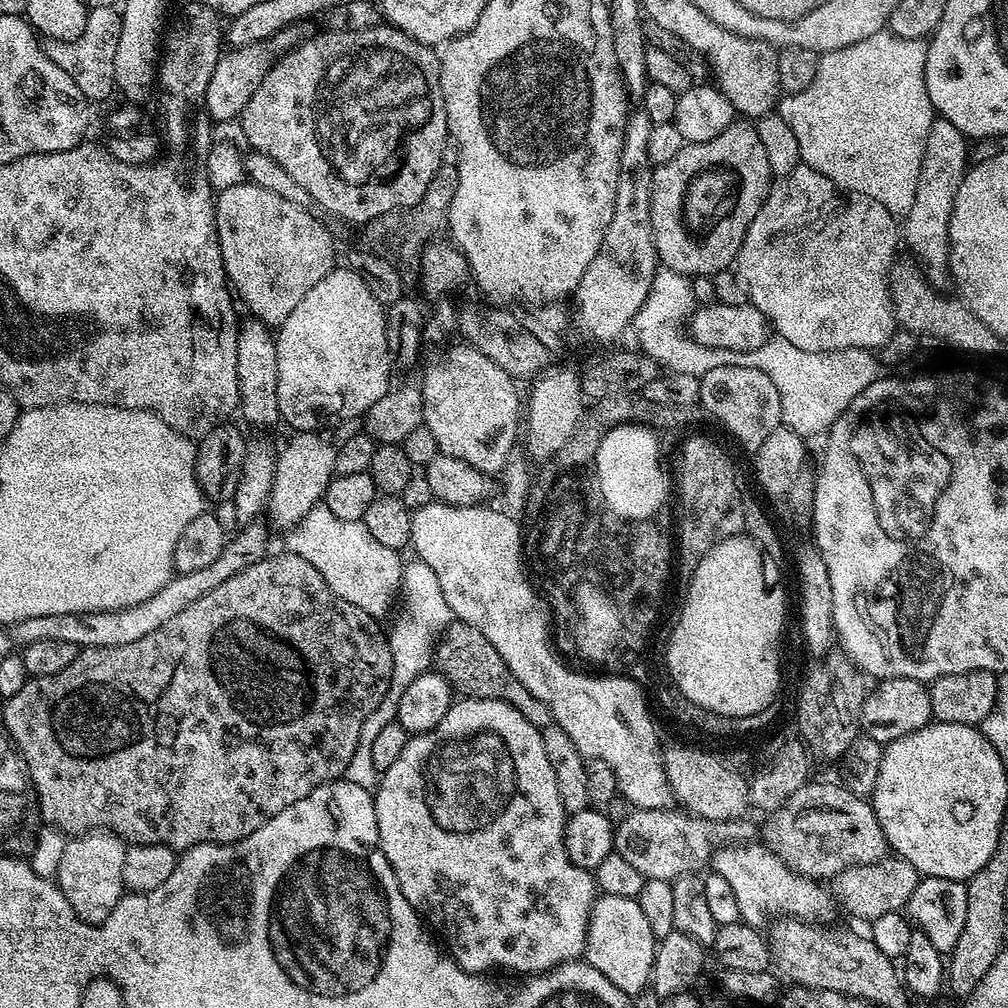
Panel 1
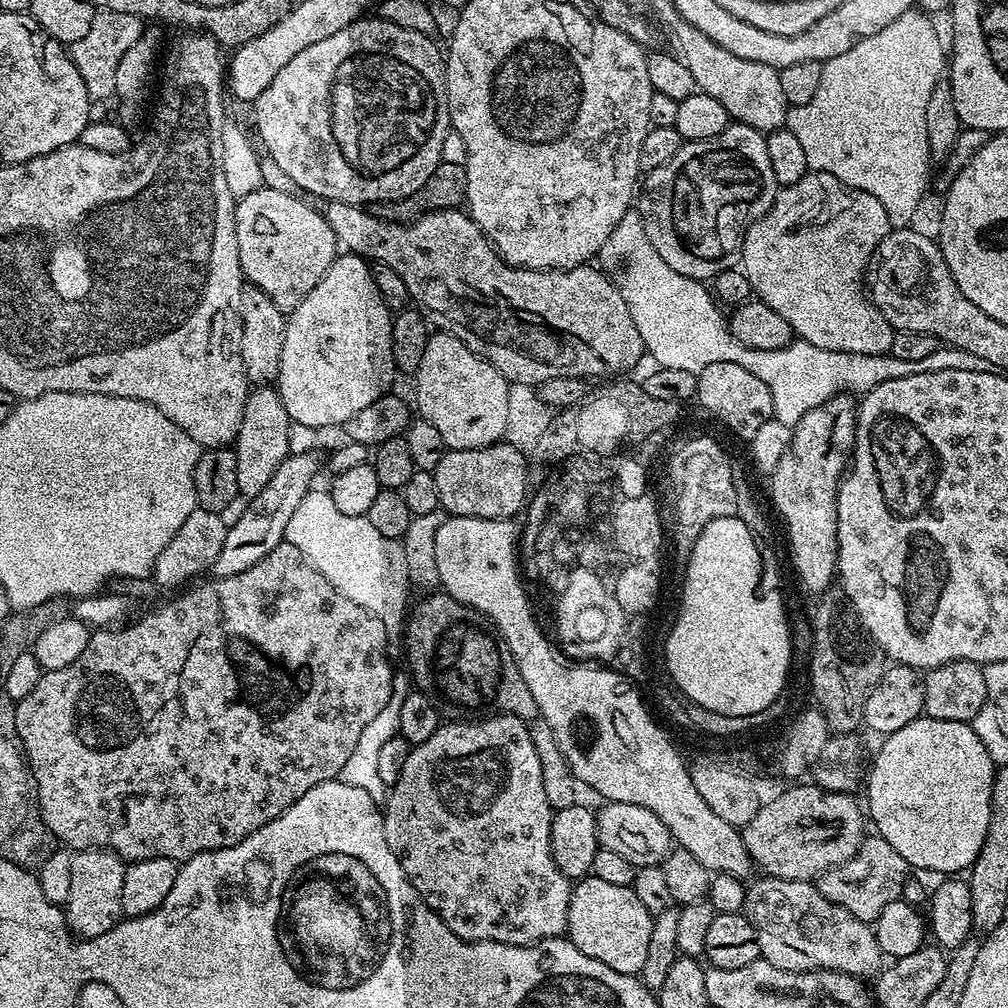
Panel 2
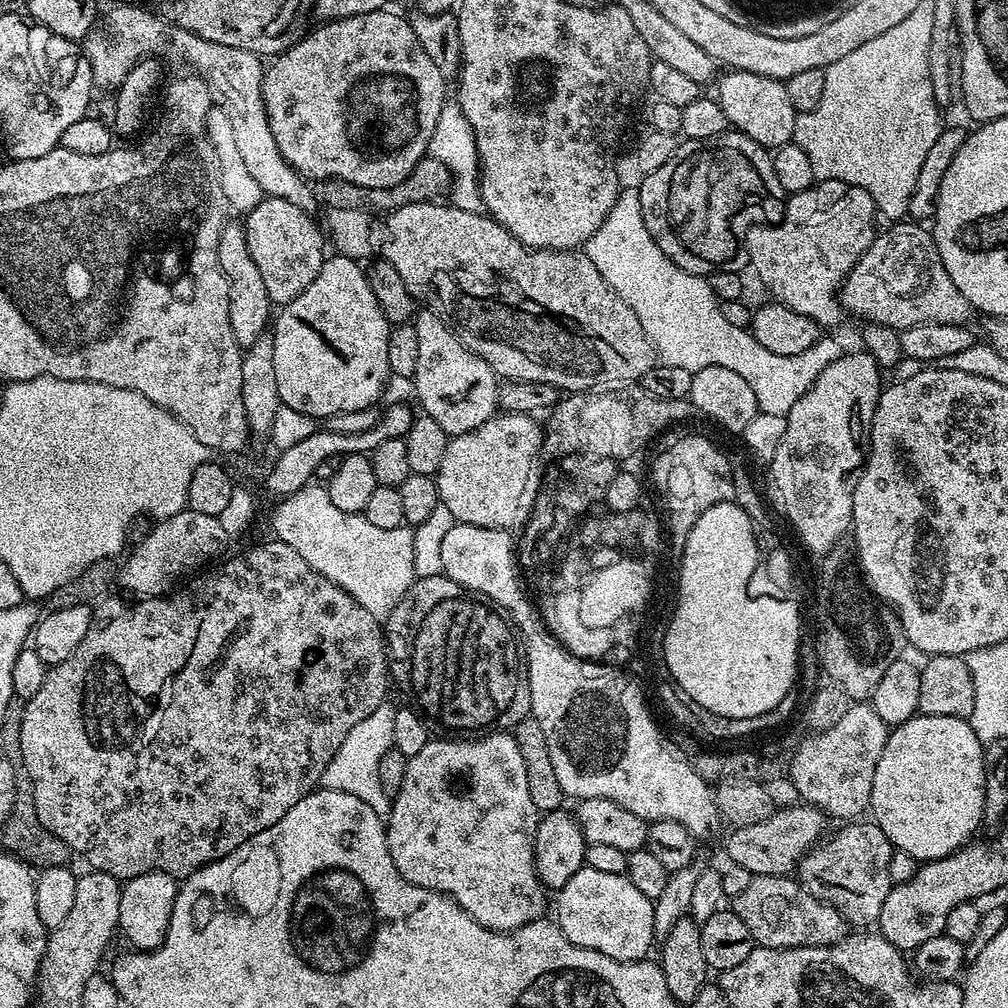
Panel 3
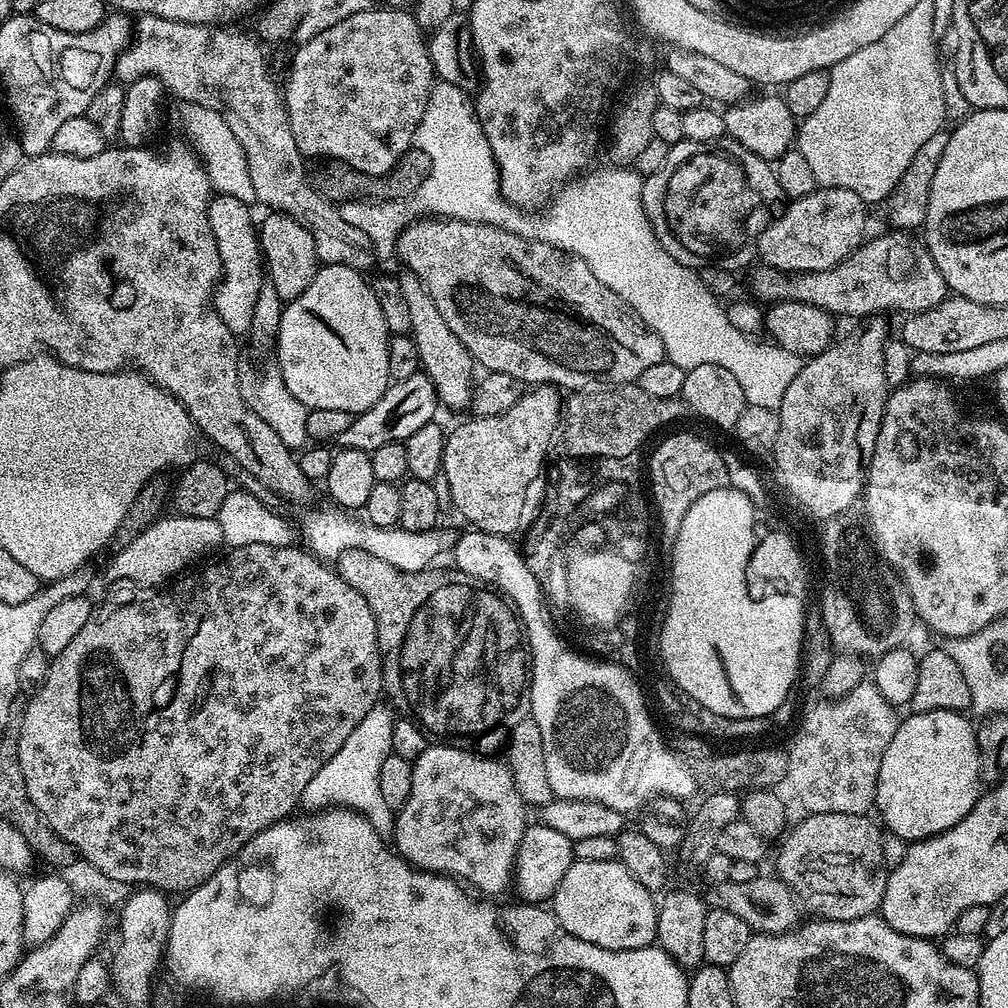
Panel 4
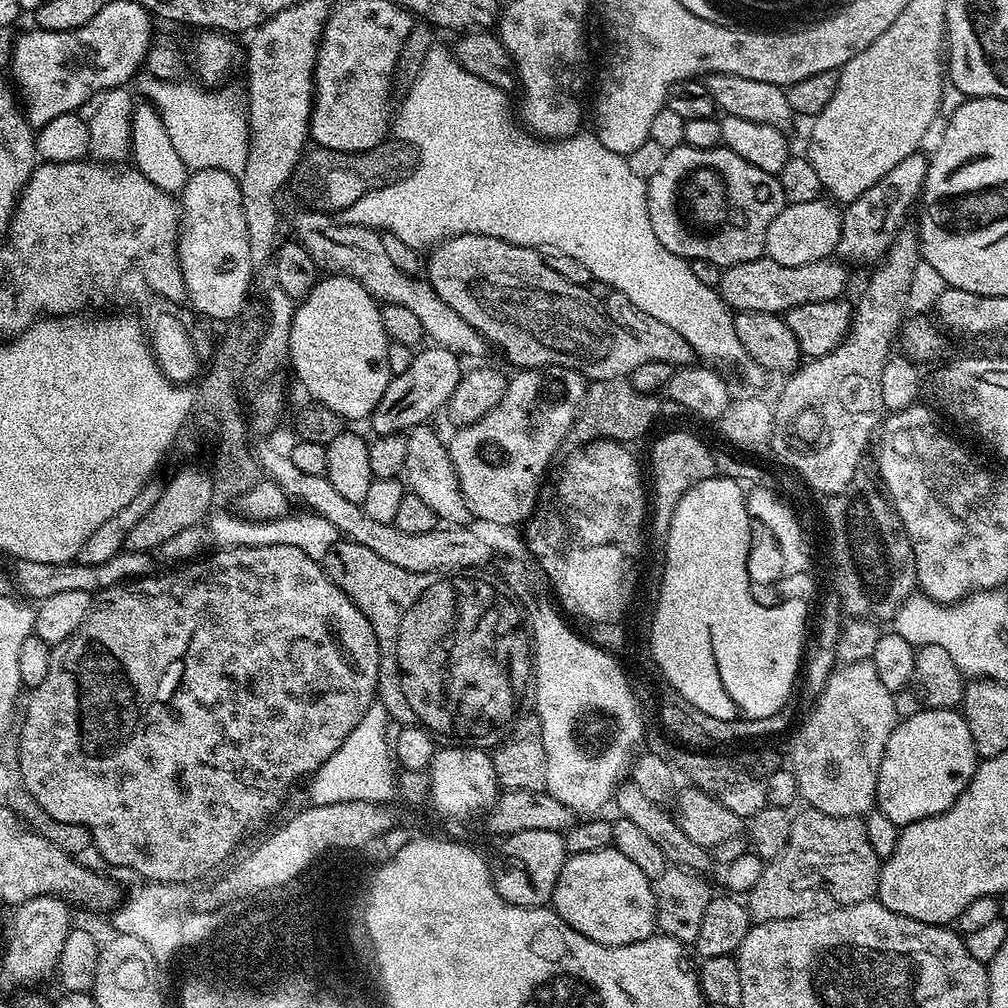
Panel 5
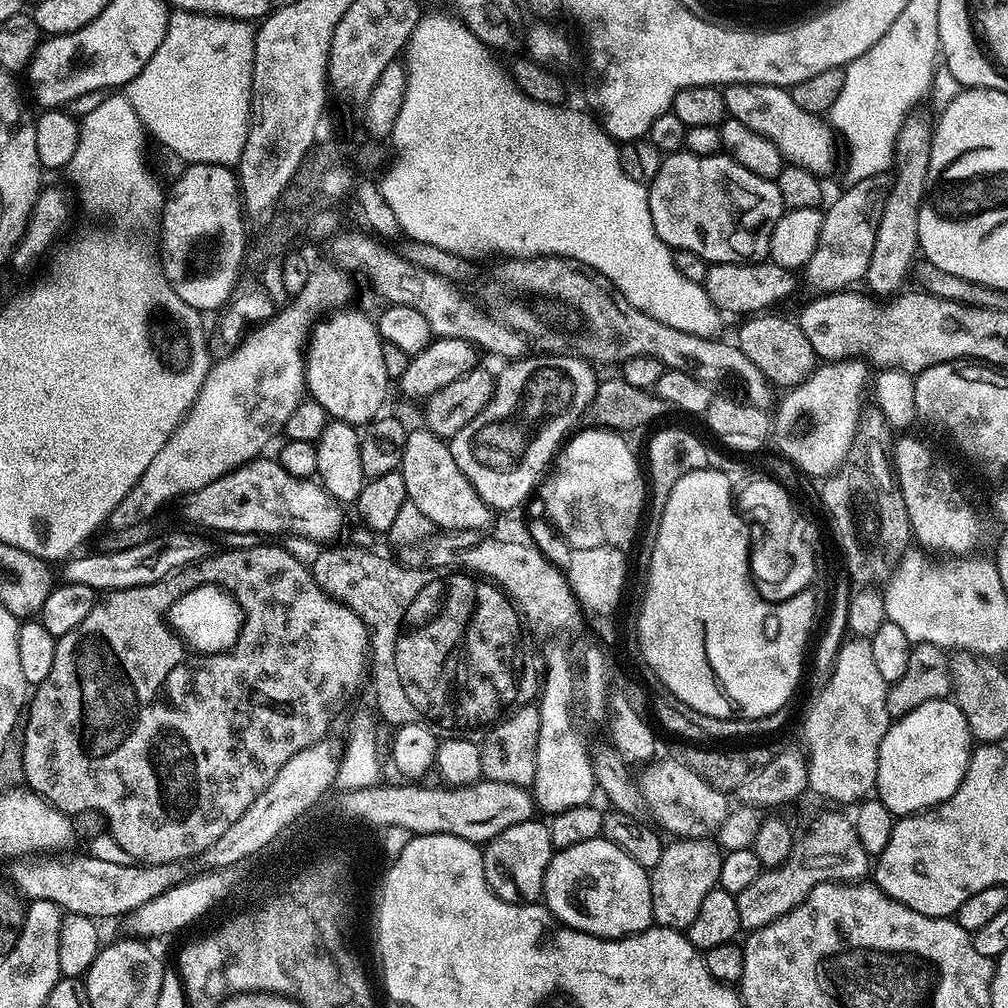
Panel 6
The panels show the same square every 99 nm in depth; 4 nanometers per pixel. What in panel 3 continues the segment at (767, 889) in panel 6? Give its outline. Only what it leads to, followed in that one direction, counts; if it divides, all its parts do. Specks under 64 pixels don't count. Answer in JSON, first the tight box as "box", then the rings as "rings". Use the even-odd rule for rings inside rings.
{"box":[798,822,894,926],"rings":[[[860,822],[845,823],[841,832],[836,832],[832,837],[821,839],[820,843],[809,848],[798,865],[799,883],[811,896],[823,904],[830,904],[840,911],[841,916],[849,925],[872,926],[879,921],[882,914],[882,902],[886,902],[886,894],[893,888],[890,882],[890,854],[894,851],[886,834],[874,822],[858,824]]]}

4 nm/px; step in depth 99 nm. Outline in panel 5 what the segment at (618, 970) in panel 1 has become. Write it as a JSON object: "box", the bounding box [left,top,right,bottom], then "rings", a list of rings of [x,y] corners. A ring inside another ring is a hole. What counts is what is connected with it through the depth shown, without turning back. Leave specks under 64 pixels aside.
{"box":[551,846,657,946],"rings":[[[611,846],[602,850],[590,850],[590,854],[578,854],[577,856],[568,856],[562,866],[562,874],[558,874],[558,882],[554,886],[554,894],[552,895],[551,907],[566,921],[574,930],[578,930],[578,934],[582,934],[586,938],[590,938],[599,944],[606,946],[626,946],[634,942],[642,942],[646,938],[650,938],[657,931],[656,926],[656,889],[653,881],[646,878],[646,874],[642,874],[642,870],[638,870],[638,866],[634,866],[634,862],[630,862],[630,858],[626,858],[626,854],[622,854],[616,848]]]}

